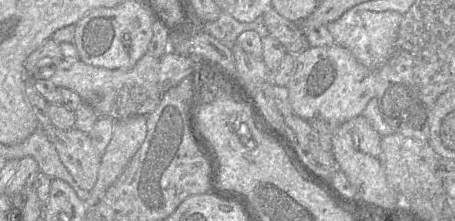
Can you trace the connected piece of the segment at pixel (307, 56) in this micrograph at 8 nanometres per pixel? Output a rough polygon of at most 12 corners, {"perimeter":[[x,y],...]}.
{"perimeter":[[334,43],[295,54],[295,115],[340,124],[375,97],[376,71]]}

